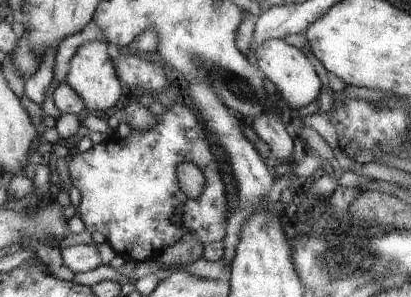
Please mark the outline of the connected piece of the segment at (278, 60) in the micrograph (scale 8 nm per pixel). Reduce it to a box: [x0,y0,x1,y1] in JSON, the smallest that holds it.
[257,38,323,109]

